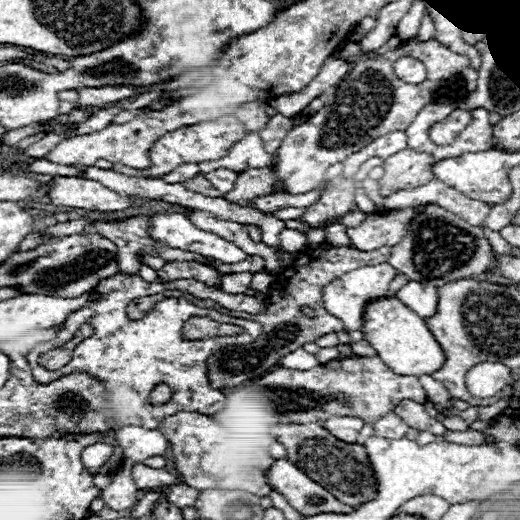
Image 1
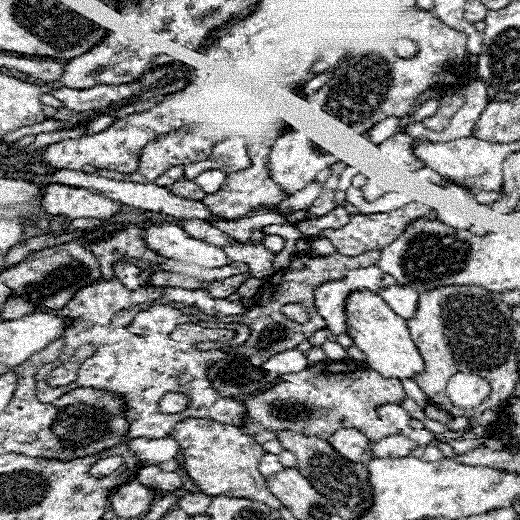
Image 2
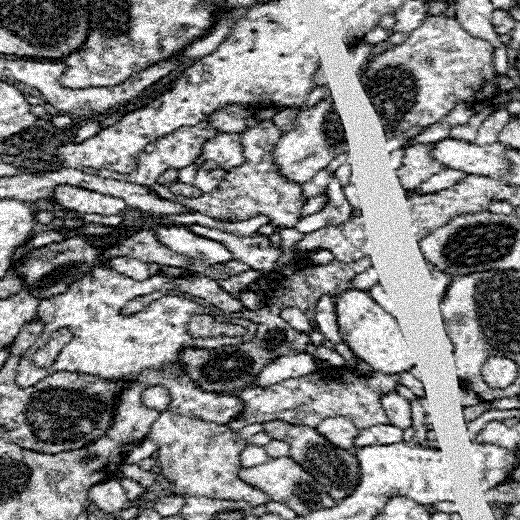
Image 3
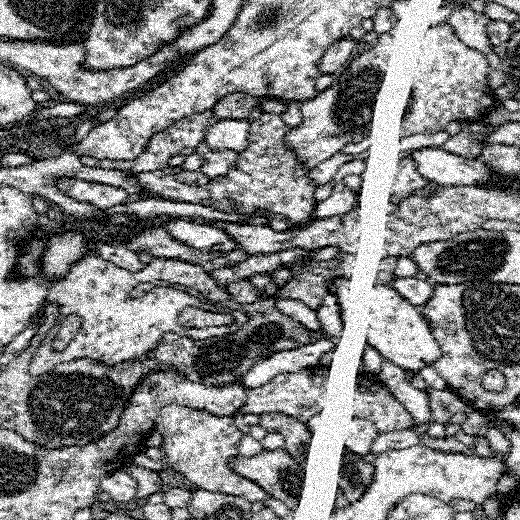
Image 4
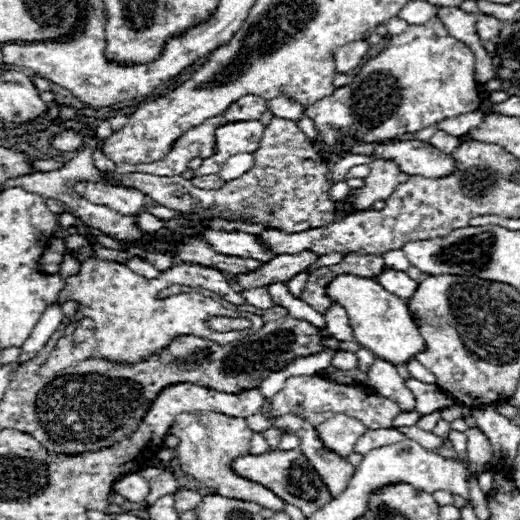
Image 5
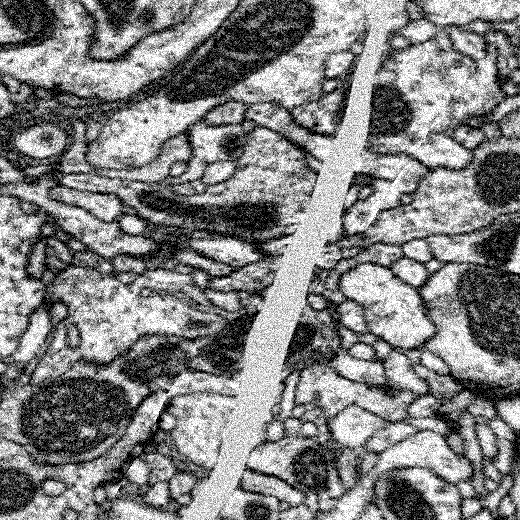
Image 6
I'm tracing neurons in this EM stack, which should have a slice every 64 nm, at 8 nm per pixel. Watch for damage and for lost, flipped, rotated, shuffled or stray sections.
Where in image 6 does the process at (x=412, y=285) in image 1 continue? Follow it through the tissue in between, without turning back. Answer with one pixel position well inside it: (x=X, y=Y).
(x=408, y=271)

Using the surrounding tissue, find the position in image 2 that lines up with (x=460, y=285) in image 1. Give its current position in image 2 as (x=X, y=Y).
(x=444, y=292)

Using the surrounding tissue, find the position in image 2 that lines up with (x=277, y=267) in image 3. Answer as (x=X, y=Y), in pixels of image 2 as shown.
(x=276, y=265)

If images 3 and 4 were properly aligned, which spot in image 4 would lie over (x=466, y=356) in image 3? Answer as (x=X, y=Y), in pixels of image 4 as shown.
(x=460, y=365)

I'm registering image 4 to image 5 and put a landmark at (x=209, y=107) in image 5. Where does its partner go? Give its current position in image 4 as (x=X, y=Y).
(x=195, y=103)

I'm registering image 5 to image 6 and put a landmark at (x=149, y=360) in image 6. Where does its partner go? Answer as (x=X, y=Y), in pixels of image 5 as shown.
(x=178, y=357)

